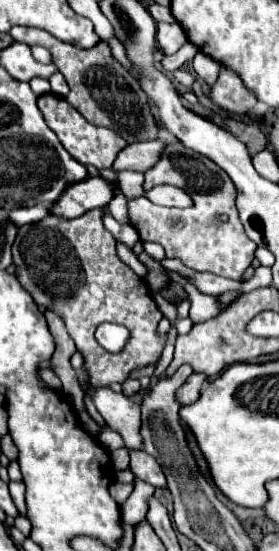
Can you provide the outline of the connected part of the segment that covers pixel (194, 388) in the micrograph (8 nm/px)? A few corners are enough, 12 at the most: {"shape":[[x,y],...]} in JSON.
{"shape":[[191,373],[177,391],[177,399],[197,401],[207,381],[205,373]]}

